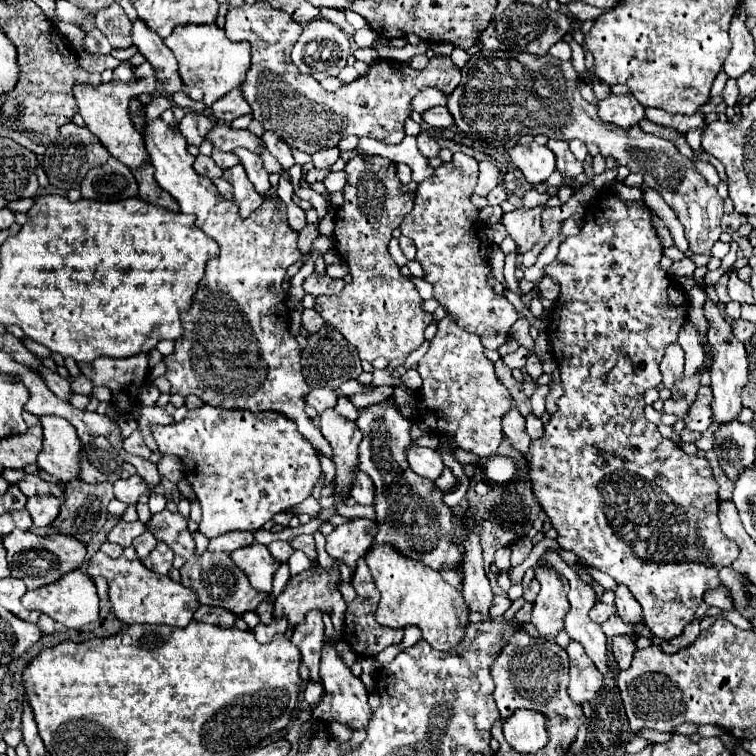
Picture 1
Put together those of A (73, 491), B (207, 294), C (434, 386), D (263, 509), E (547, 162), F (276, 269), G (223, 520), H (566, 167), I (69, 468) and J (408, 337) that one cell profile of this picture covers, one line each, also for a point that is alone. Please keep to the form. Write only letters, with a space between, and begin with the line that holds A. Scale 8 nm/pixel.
A
B F
C
D G
E
H
I
J

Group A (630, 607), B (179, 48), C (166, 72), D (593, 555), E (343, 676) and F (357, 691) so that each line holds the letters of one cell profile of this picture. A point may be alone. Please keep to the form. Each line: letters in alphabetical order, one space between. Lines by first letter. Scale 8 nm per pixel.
A
B
C
D
E F

